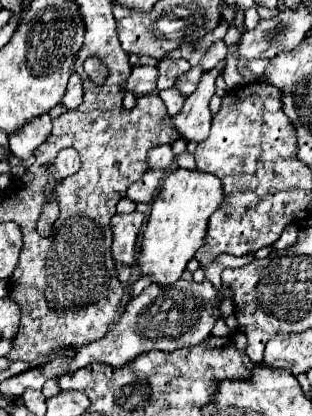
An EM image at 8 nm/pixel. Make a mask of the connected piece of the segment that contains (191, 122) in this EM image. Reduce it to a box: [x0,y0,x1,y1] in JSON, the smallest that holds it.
[171,63,225,143]

